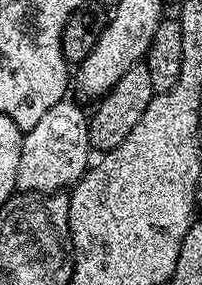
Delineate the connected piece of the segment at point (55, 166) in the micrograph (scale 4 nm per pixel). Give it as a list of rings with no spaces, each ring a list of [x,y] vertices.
[[[65,98],[61,103],[53,106],[37,122],[37,126],[33,126],[27,132],[23,133],[23,145],[21,146],[21,158],[17,168],[17,185],[23,192],[63,192],[70,189],[88,170],[92,163],[93,149],[91,139],[89,138],[89,123],[86,111],[83,112],[77,105]]]

